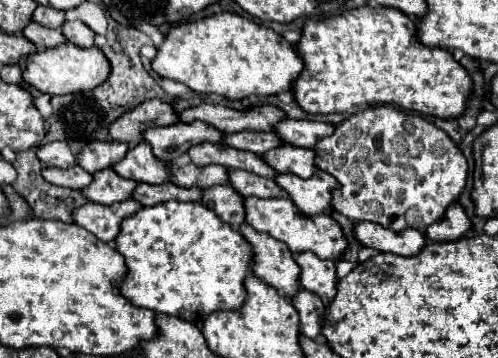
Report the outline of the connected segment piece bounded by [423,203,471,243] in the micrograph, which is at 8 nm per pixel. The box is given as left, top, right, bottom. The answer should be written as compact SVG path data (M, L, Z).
M455 203L455 205L449 205L443 219L435 221L435 225L429 225L423 231L423 235L429 241L445 243L445 241L455 241L455 239L463 237L469 229L471 229L471 221L467 219L463 207L459 203Z

